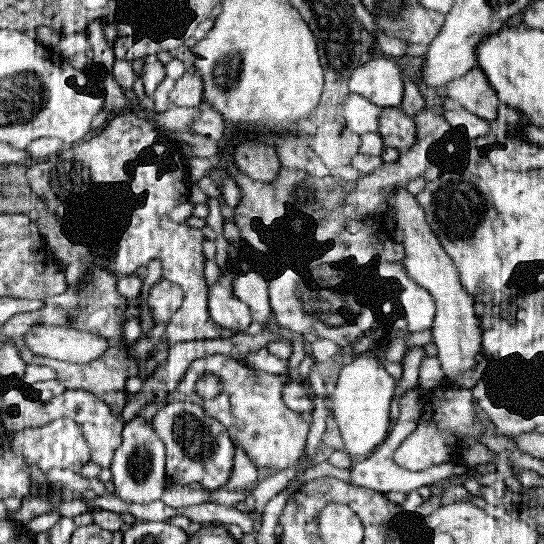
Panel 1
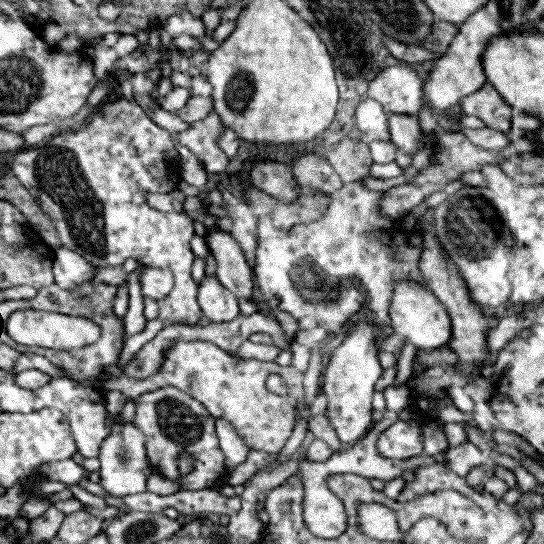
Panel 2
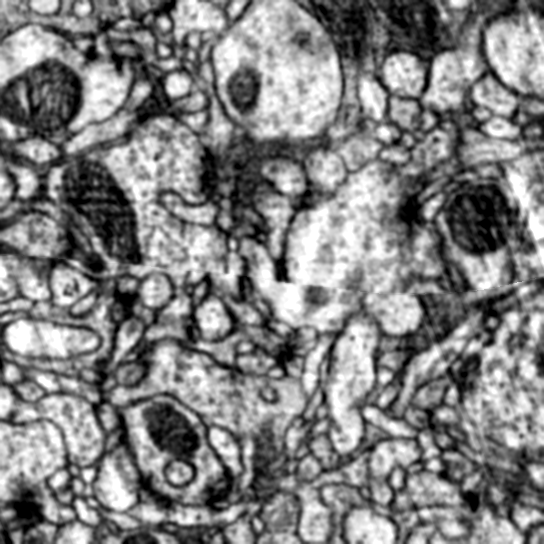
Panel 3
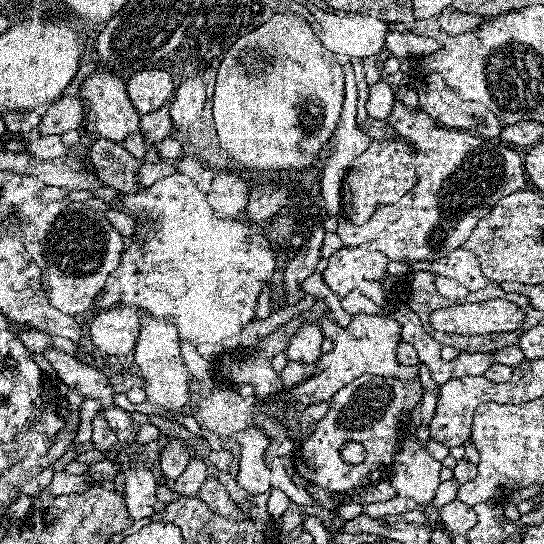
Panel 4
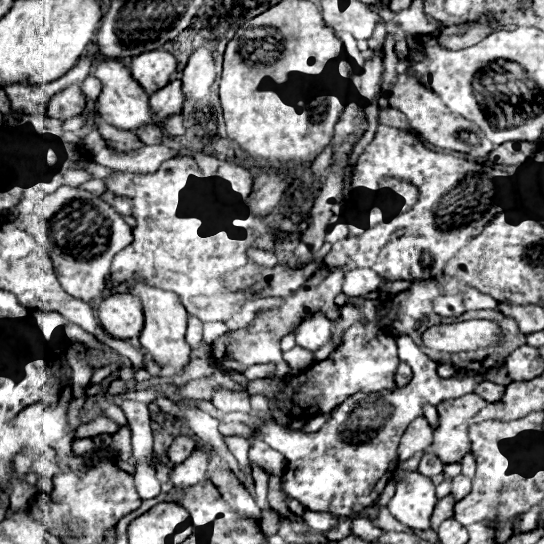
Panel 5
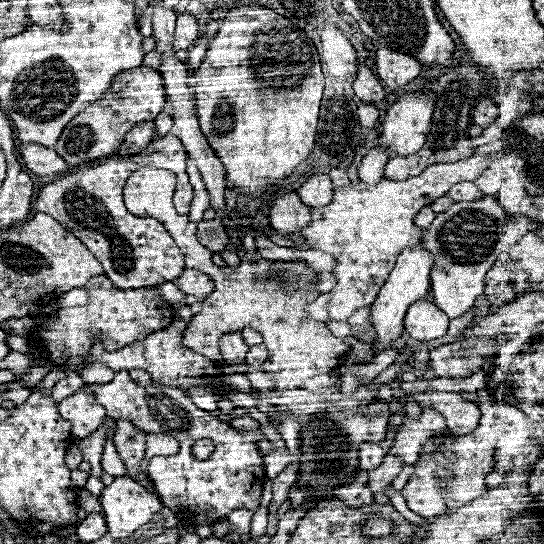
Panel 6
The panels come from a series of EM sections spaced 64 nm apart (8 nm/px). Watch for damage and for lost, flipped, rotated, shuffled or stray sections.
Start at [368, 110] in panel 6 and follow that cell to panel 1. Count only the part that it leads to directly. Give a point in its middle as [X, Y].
[371, 145]

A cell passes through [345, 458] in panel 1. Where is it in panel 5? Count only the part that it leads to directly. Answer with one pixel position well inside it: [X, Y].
[234, 493]

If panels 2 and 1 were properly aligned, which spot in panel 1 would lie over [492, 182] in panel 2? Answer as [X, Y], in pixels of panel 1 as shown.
[479, 170]

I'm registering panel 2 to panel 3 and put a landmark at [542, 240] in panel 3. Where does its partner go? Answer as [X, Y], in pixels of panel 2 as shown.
[536, 252]

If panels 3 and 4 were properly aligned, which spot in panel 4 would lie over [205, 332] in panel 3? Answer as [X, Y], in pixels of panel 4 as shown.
[313, 351]

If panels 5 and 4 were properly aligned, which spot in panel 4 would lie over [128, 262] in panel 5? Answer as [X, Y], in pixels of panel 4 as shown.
[122, 281]

